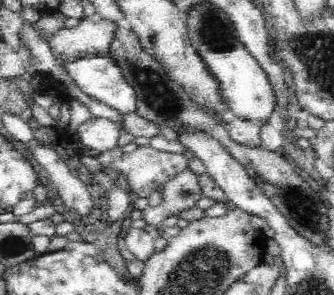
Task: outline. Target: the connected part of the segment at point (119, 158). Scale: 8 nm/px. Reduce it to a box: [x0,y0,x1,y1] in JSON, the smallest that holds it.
[97,146,189,197]

